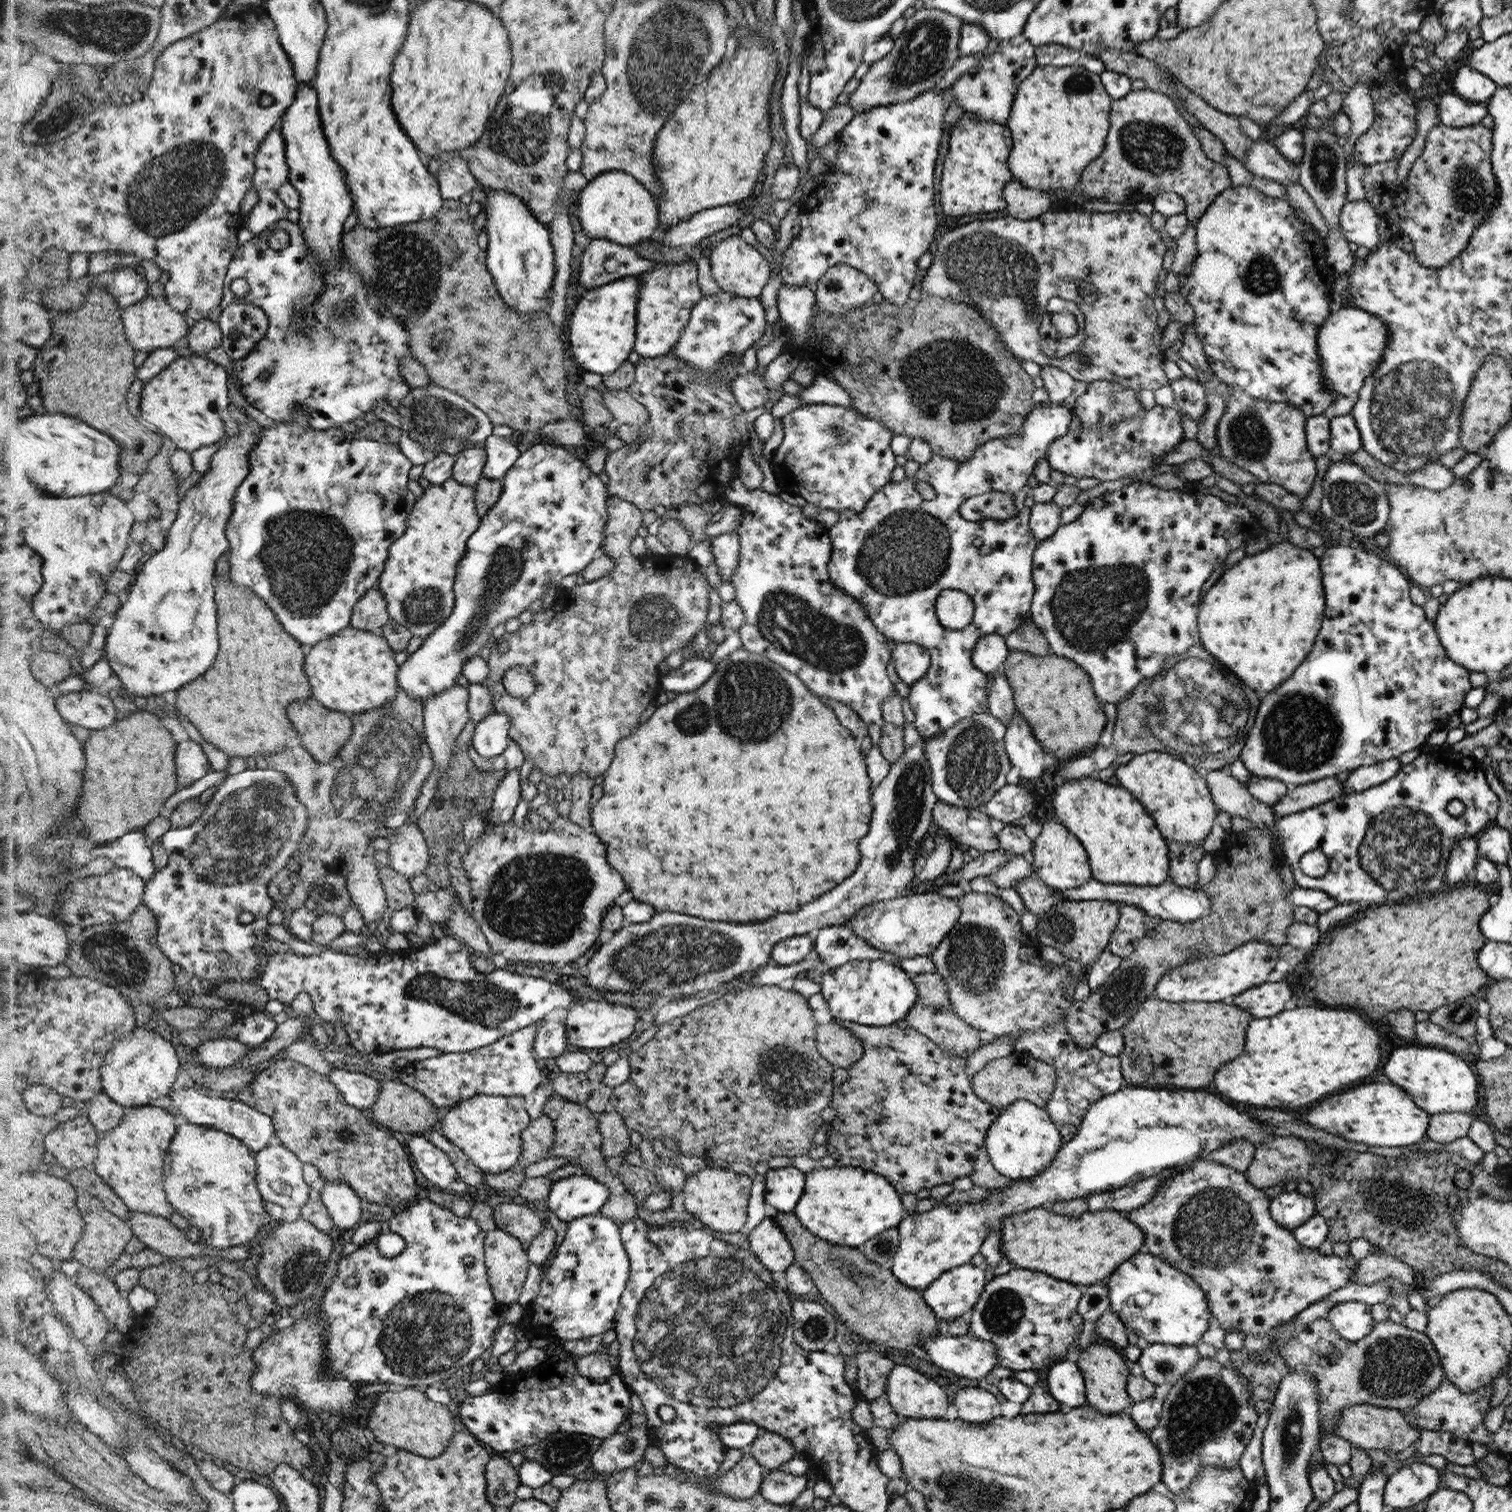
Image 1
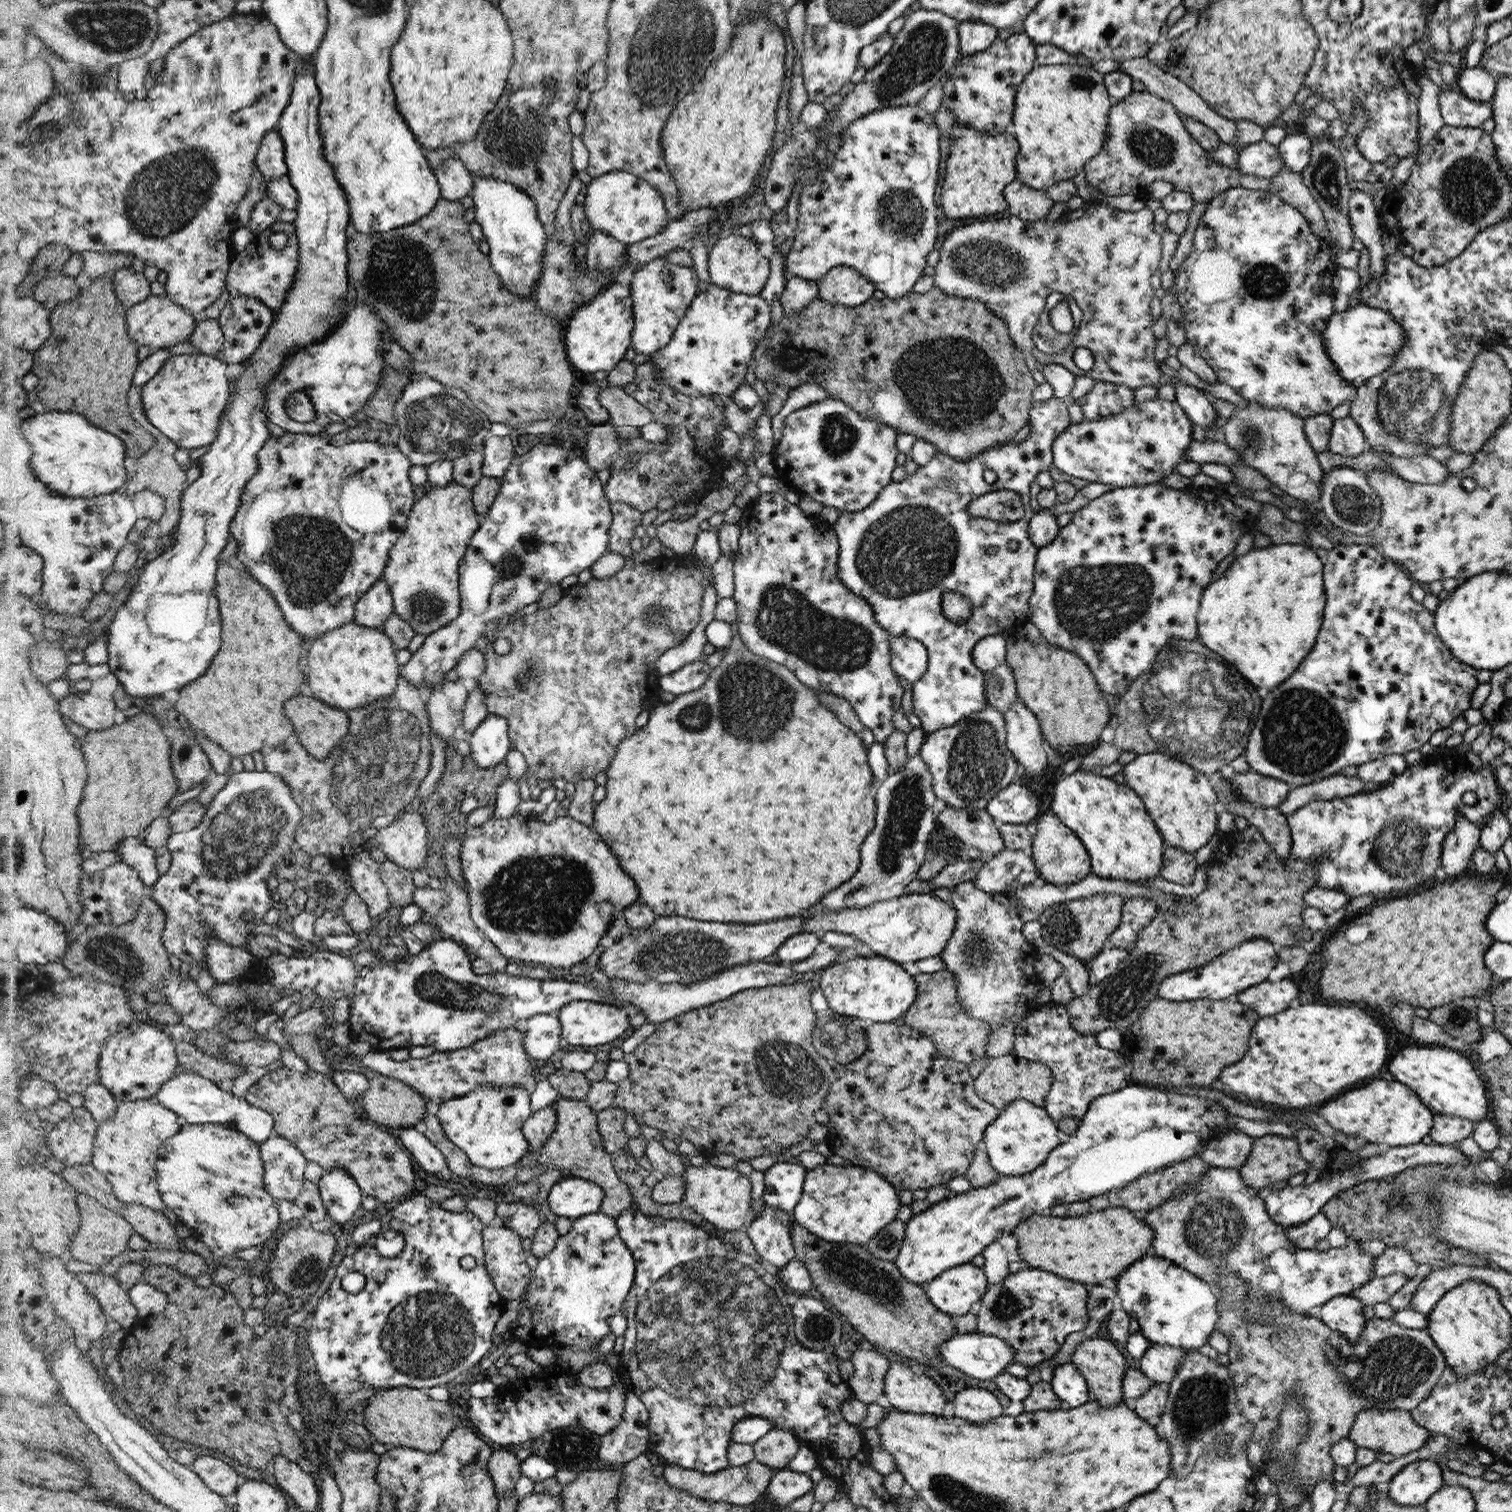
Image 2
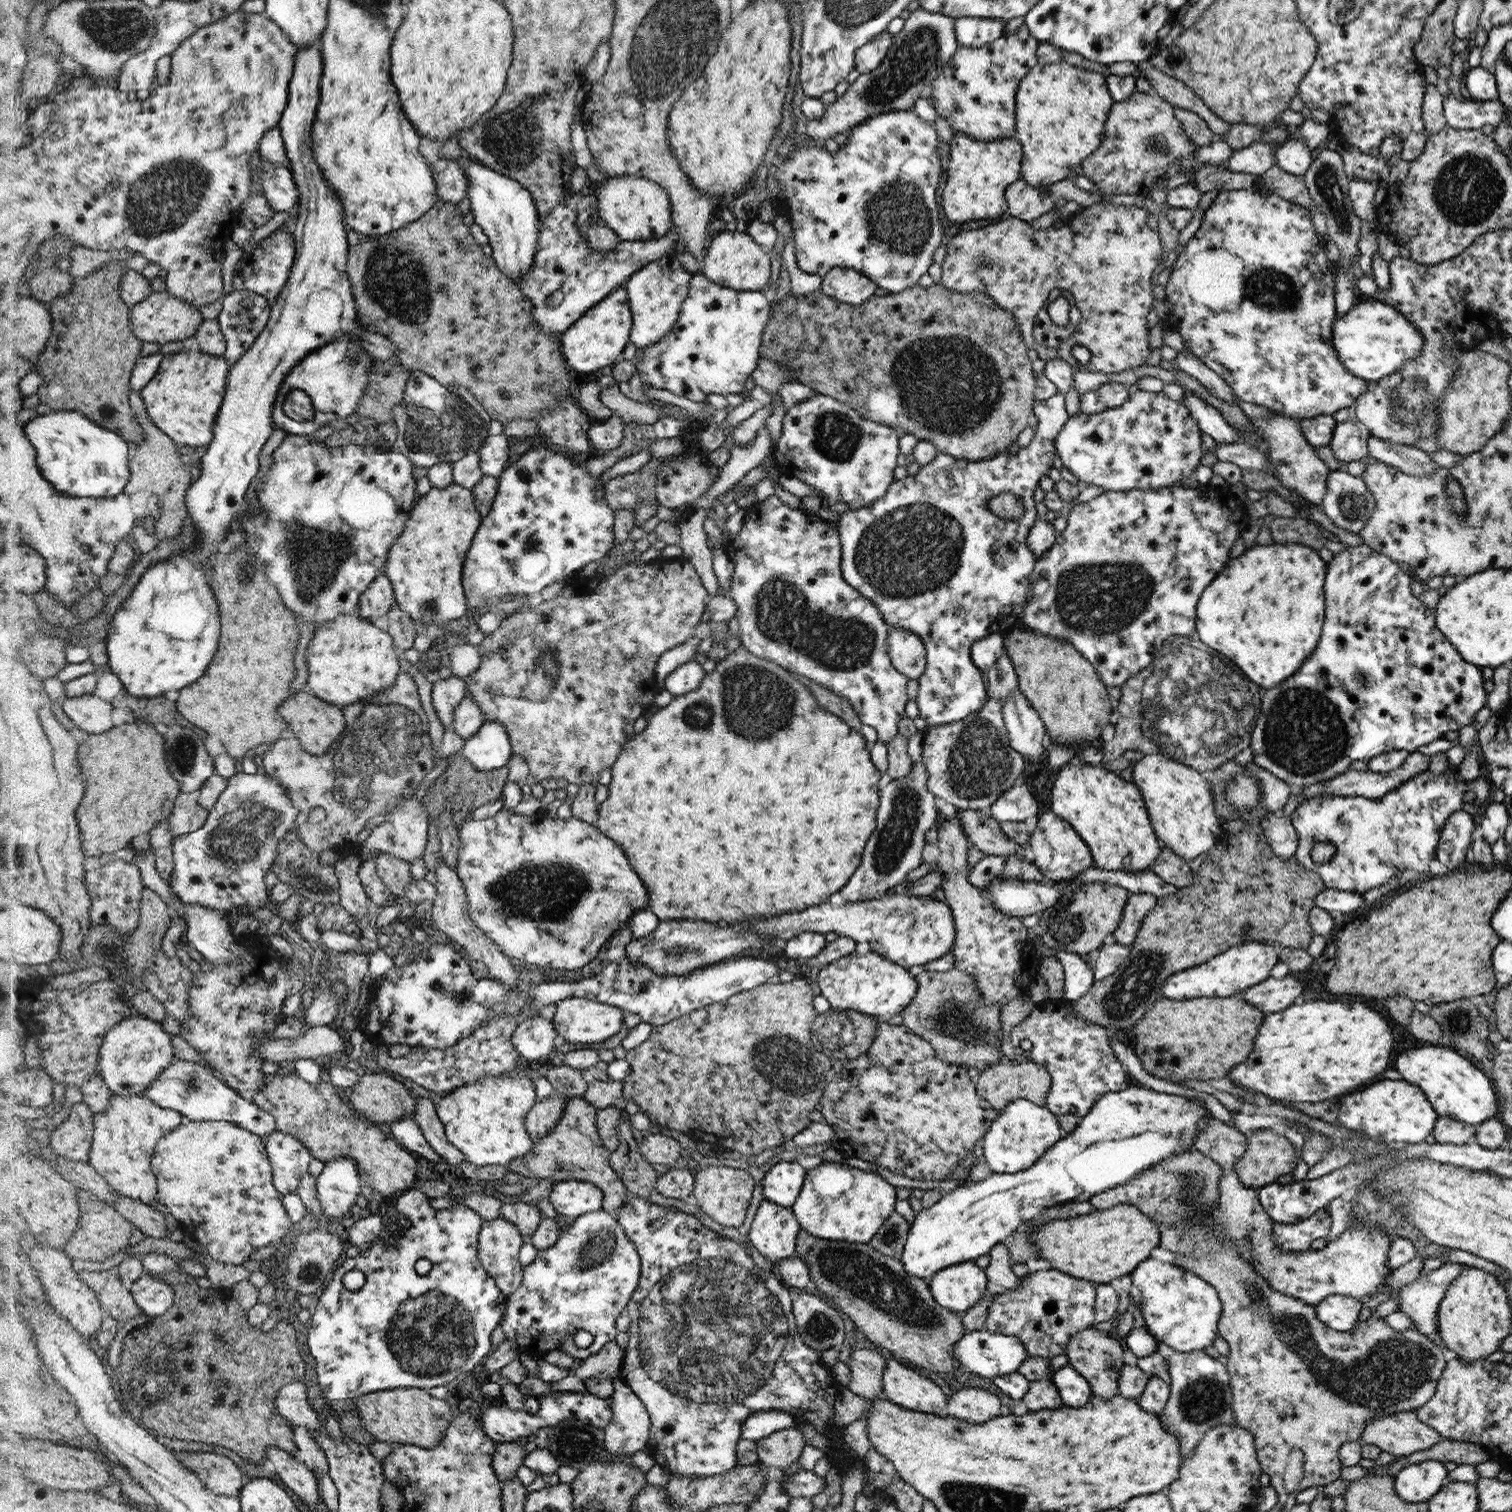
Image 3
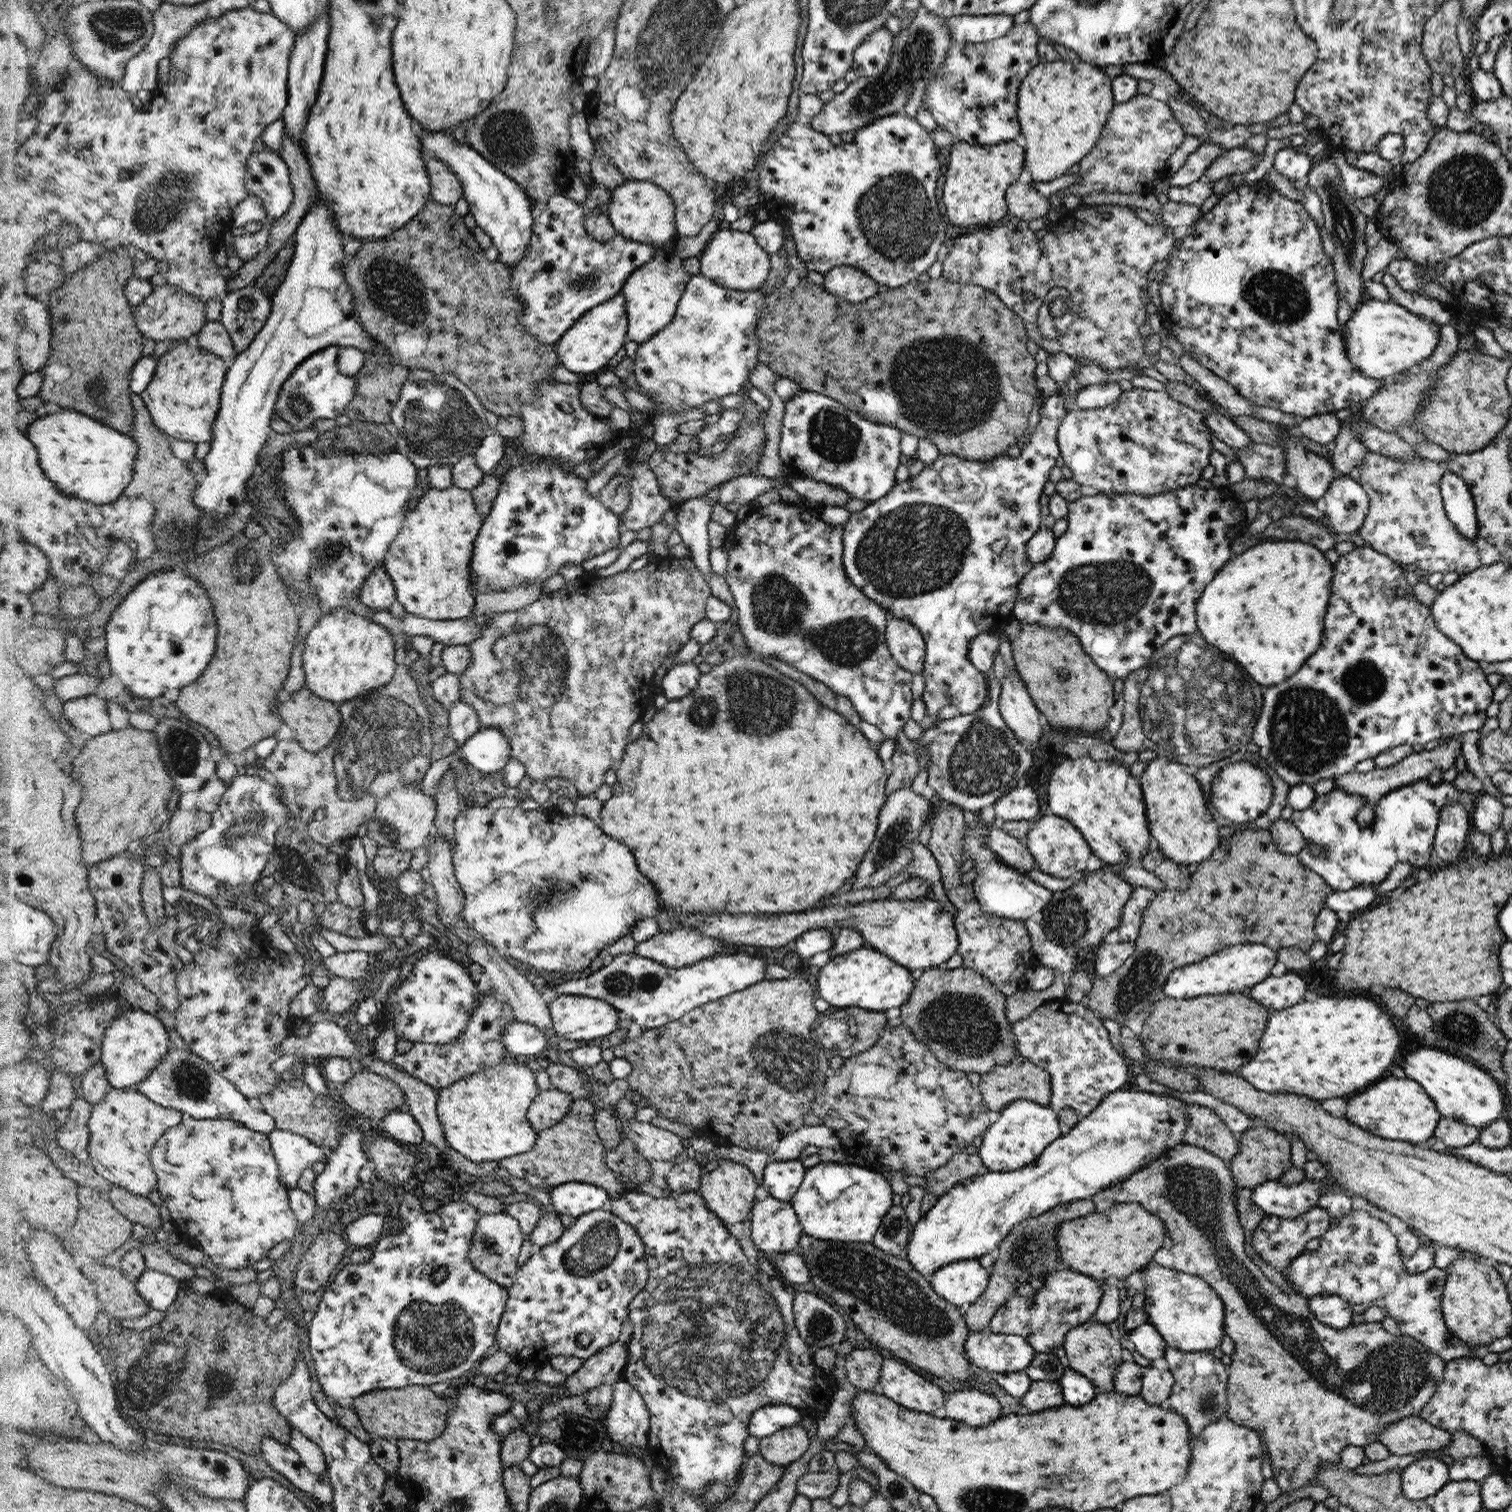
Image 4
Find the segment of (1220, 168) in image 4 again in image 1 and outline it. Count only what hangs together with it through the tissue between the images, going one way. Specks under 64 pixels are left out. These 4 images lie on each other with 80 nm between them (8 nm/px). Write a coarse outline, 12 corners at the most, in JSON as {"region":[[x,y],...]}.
{"region":[[1259,140],[1243,165],[1254,177],[1280,185],[1294,181],[1299,166],[1270,142]]}

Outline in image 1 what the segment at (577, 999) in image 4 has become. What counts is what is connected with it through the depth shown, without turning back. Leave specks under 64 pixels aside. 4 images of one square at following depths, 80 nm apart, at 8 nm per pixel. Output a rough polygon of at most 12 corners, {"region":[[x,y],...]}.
{"region":[[576,1001],[569,1043],[606,1048],[628,1040],[639,1019],[629,1006]]}

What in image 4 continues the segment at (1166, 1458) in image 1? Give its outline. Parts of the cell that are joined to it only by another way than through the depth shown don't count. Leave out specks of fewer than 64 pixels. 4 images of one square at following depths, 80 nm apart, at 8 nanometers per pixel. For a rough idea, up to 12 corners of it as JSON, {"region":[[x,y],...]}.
{"region":[[1166,1347],[1166,1405],[1190,1441],[1228,1415],[1229,1369],[1210,1351]]}

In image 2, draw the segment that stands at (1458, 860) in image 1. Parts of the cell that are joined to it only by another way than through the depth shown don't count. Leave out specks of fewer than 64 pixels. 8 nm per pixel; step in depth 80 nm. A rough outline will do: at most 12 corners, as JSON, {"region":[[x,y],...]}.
{"region":[[1462,817],[1447,834],[1441,867],[1449,877],[1466,872],[1481,826]]}

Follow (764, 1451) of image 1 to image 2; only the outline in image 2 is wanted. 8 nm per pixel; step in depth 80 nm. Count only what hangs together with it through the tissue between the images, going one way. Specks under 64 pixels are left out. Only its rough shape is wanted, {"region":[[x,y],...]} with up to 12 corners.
{"region":[[772,1428],[753,1444],[758,1462],[781,1470],[801,1445]]}

